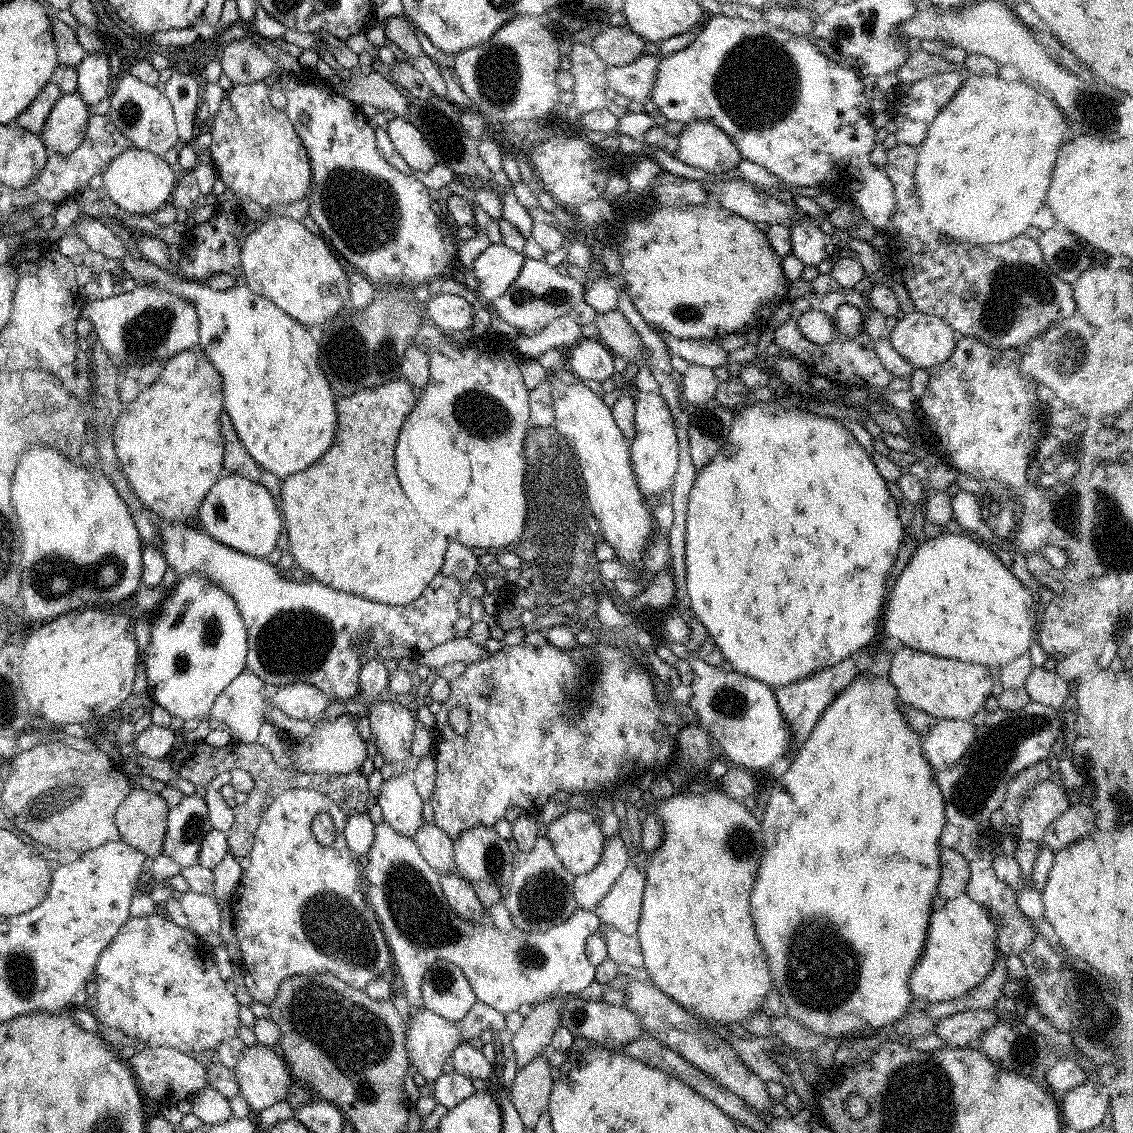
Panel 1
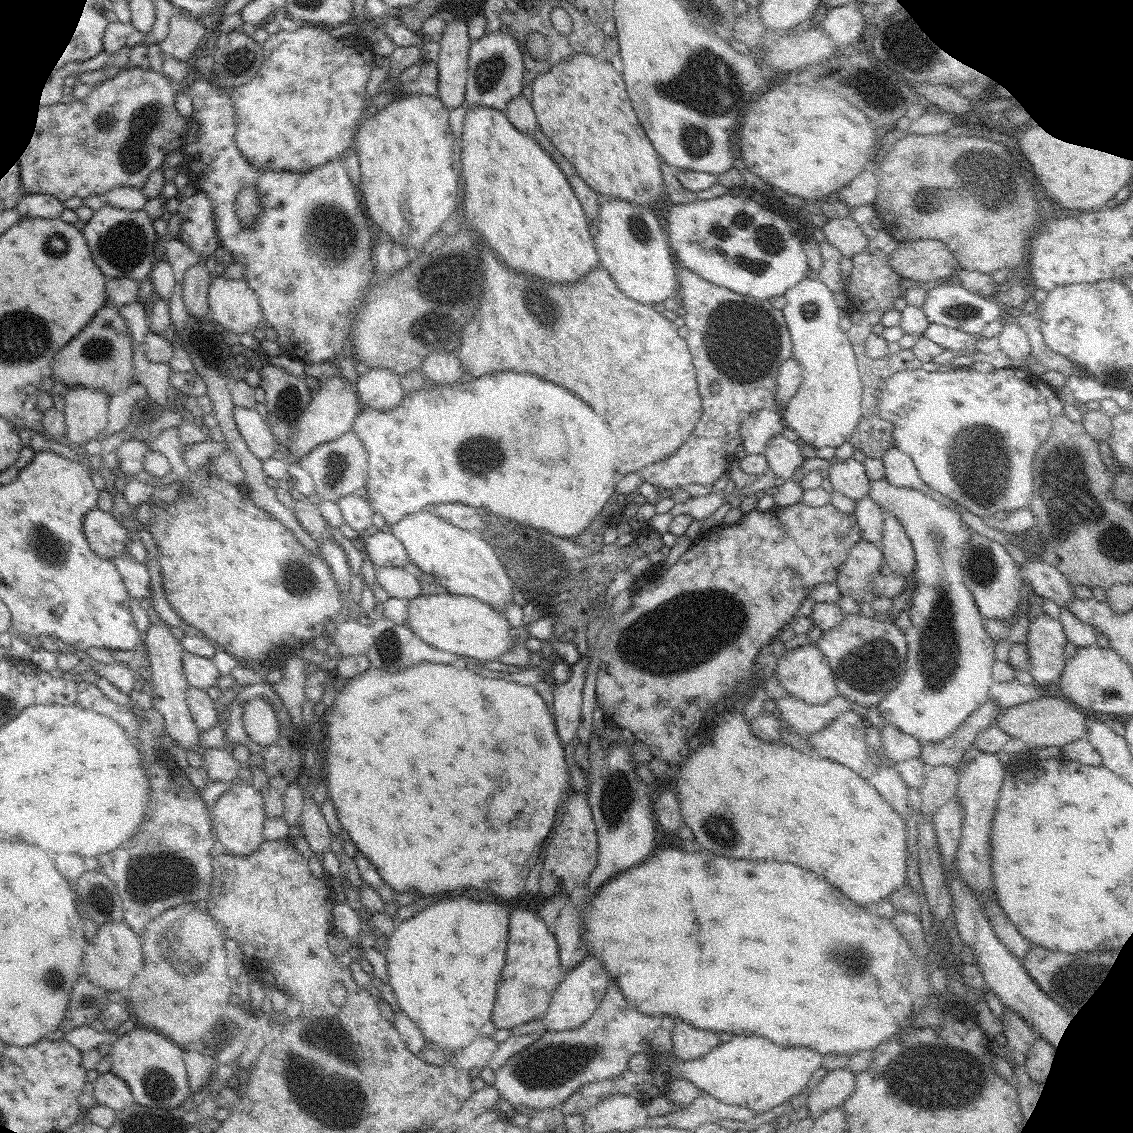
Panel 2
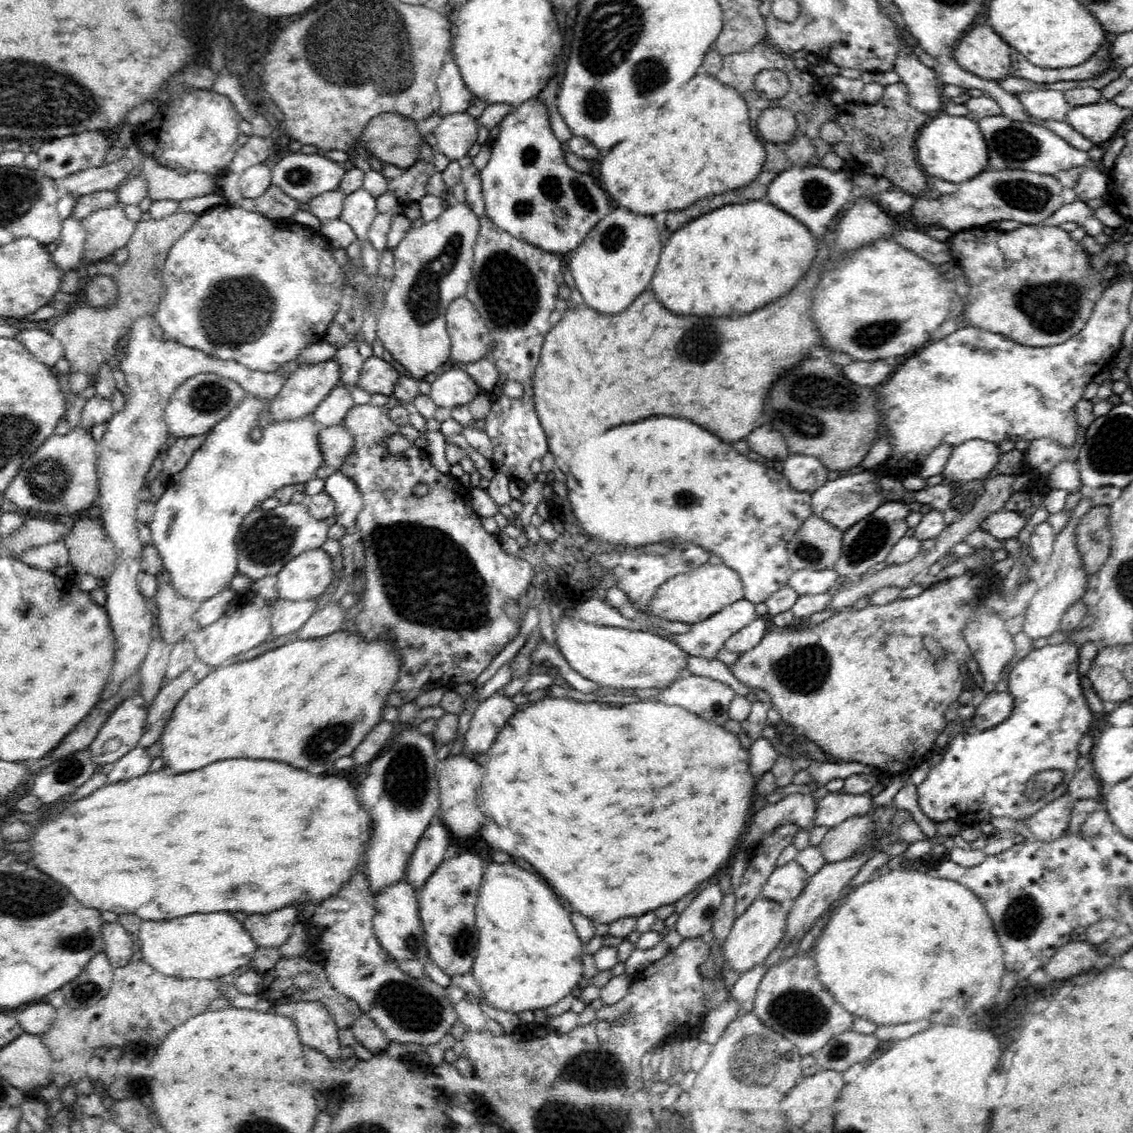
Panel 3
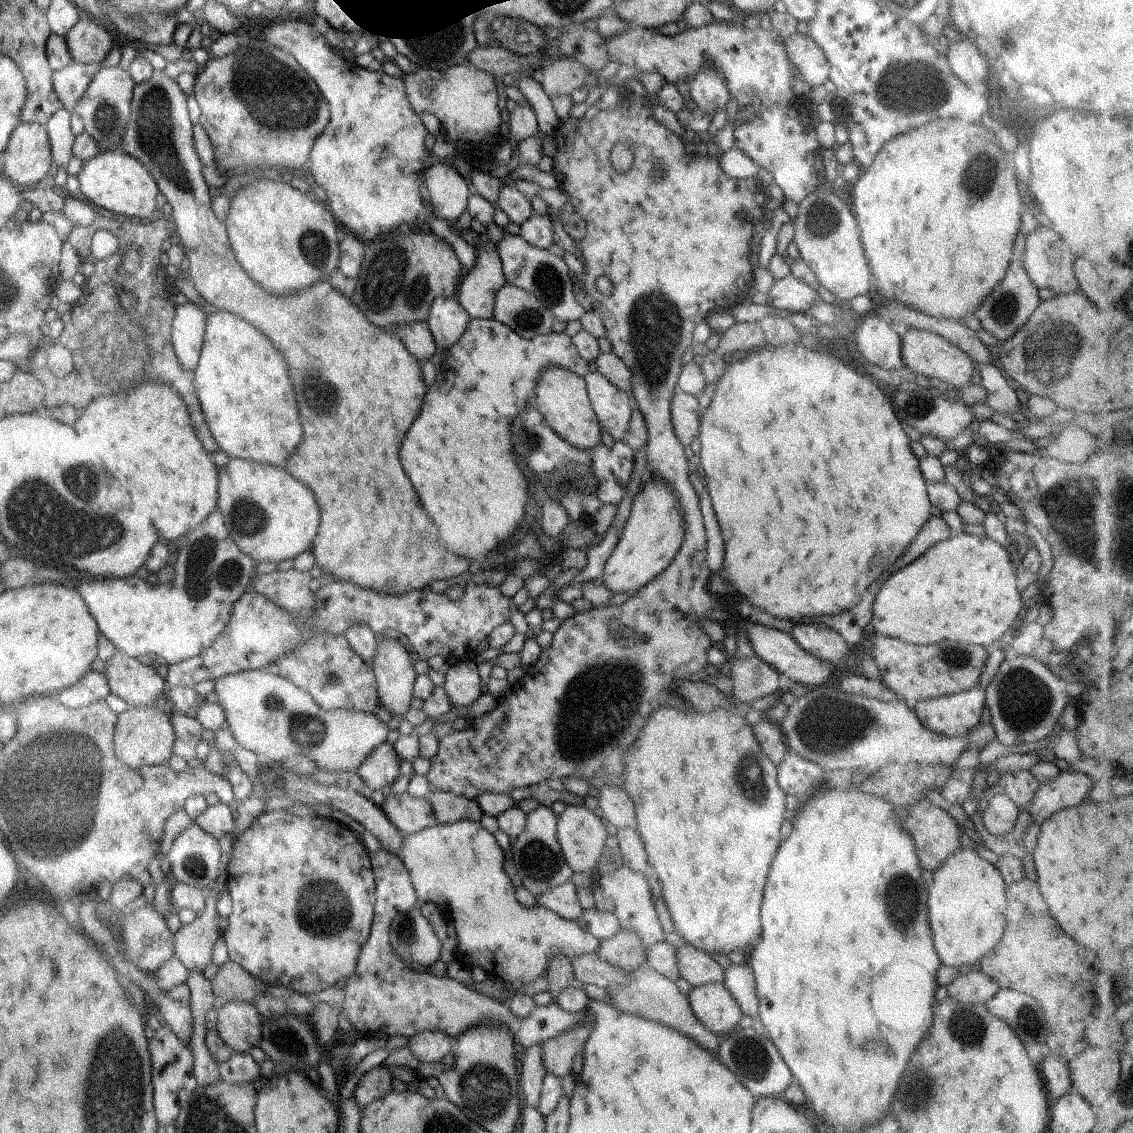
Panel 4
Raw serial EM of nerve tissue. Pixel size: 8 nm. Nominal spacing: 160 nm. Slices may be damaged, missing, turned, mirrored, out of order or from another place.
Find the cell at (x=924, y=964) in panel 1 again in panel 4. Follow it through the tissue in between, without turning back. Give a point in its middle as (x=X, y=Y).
(x=966, y=905)

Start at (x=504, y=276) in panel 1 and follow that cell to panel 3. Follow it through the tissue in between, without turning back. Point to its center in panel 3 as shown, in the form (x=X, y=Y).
(x=843, y=502)

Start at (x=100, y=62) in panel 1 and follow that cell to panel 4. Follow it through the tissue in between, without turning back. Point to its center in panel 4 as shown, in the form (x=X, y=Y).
(x=89, y=44)

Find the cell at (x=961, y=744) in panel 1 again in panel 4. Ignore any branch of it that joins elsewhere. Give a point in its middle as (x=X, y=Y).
(x=956, y=715)

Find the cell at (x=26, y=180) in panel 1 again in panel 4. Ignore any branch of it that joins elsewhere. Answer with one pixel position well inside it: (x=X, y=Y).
(x=27, y=160)

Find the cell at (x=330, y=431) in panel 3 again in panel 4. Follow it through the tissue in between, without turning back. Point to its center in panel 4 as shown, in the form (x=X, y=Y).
(x=449, y=808)

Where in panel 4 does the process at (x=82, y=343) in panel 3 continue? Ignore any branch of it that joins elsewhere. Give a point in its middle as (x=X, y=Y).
(x=232, y=984)

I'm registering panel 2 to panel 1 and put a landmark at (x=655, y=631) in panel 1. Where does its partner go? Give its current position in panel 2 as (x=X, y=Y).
(x=589, y=677)

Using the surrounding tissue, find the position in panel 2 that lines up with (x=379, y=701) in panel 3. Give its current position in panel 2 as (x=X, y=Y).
(x=664, y=767)

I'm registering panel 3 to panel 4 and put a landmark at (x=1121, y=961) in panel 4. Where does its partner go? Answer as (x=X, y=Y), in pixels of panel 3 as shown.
(x=144, y=1086)

